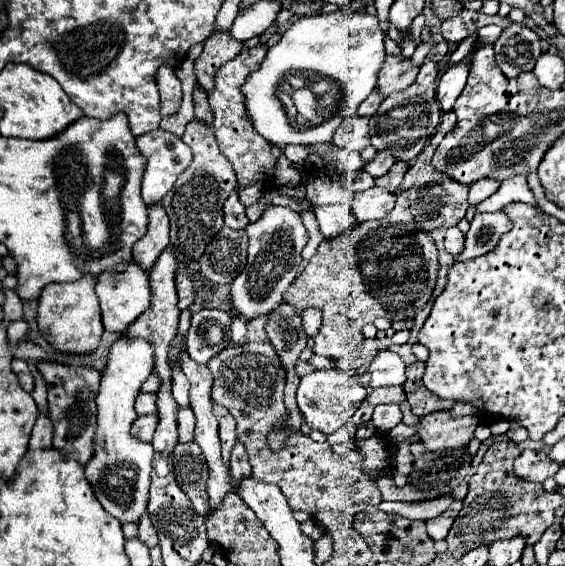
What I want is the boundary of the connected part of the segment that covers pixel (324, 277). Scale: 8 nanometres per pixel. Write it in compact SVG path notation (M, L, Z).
M397 196L395 208L383 220L355 224L351 228L351 234L341 234L339 238L331 238L331 242L321 242L315 256L307 262L303 272L283 294L283 300L291 302L291 306L297 310L315 306L323 312L323 326L315 336L315 354L337 360L361 346L361 338L363 338L361 328L365 324L371 324L377 318L387 318L387 320L413 318L415 312L421 310L425 302L431 298L431 292L435 288L437 268L439 262L437 262L435 242L431 242L431 238L427 238L427 234L423 234L419 226L415 226L407 198Z

